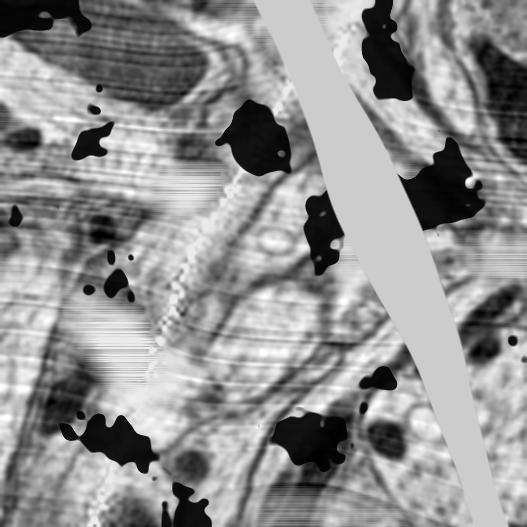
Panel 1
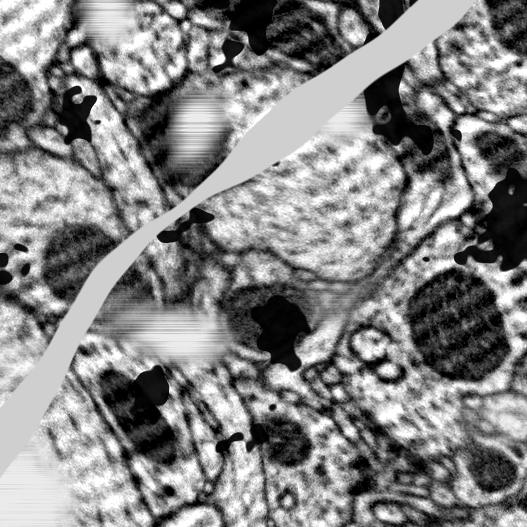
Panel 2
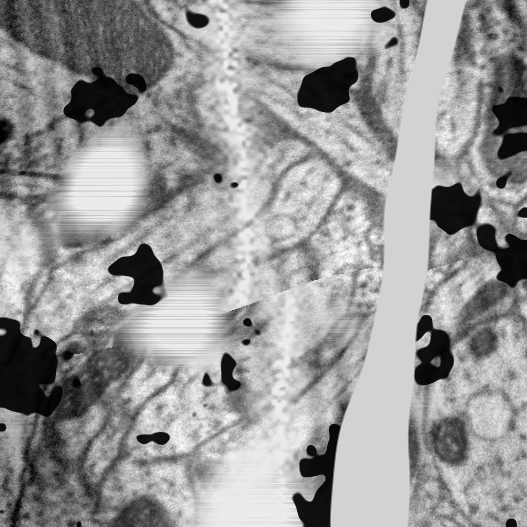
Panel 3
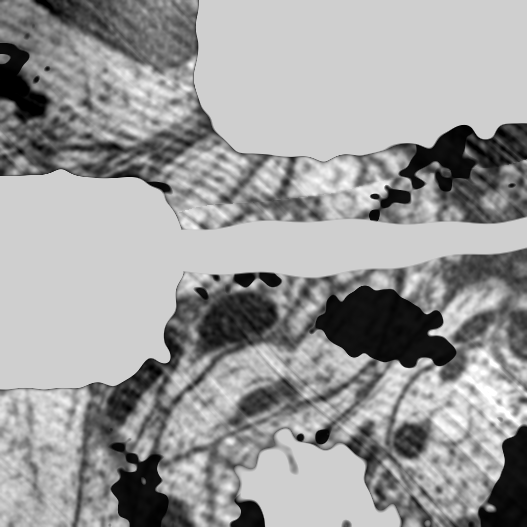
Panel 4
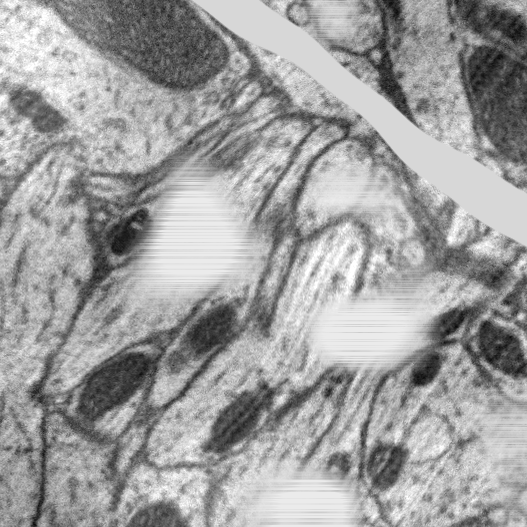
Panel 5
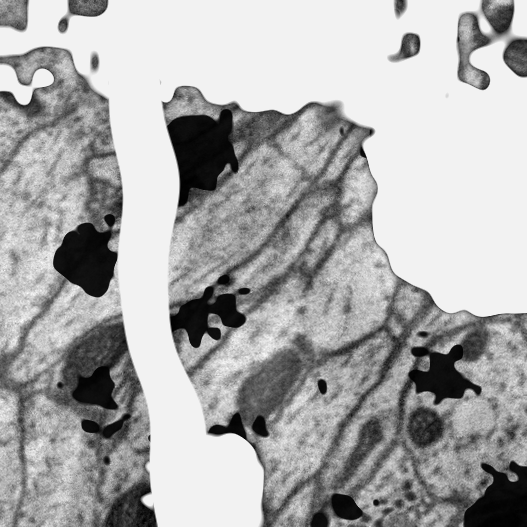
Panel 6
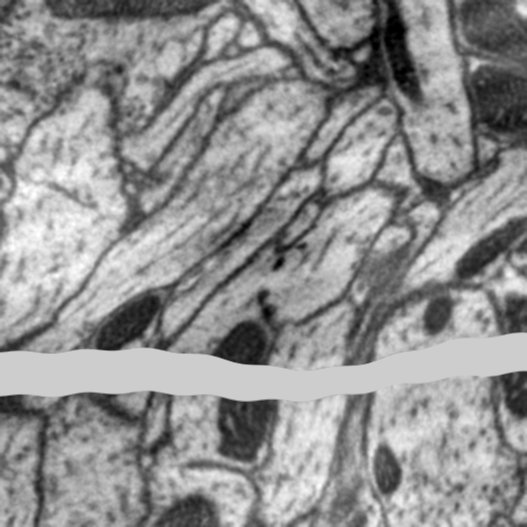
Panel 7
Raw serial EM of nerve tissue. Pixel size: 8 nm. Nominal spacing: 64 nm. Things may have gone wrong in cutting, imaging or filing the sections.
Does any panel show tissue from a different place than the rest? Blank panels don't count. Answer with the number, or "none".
2

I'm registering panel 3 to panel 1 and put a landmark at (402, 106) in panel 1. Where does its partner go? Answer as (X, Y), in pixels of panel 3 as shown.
(348, 131)

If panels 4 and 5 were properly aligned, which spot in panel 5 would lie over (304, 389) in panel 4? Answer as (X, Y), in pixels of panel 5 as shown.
(273, 403)

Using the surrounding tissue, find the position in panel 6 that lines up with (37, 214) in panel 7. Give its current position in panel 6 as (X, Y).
(2, 232)

